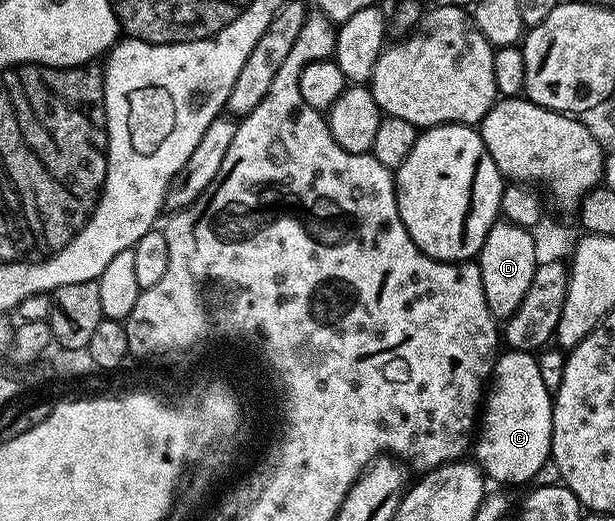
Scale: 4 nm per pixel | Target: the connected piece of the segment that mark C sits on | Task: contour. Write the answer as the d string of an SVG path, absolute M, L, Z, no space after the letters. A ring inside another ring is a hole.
M503 351L494 361L492 379L489 381L488 391L484 396L484 407L480 412L480 427L472 444L472 456L478 467L491 481L499 480L502 484L533 481L537 471L544 466L546 460L551 459L553 413L552 394L544 386L544 378L540 378L537 355L533 352Z

